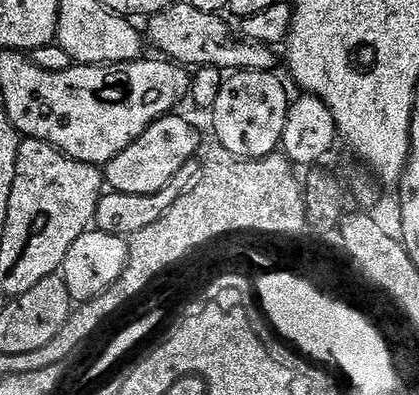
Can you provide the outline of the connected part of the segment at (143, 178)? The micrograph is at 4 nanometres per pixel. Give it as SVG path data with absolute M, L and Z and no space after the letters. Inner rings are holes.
M180 114L162 116L137 142L125 146L117 158L105 165L105 184L110 191L121 194L157 194L190 160L196 159L199 132Z

